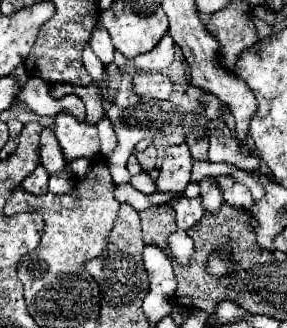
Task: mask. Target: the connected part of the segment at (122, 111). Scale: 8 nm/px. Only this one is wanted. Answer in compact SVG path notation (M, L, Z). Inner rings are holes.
M129 72L121 74L121 84L119 84L117 92L119 92L119 96L117 96L117 102L109 110L109 120L115 126L115 132L117 132L117 138L119 138L119 146L109 156L109 170L111 170L113 180L117 184L127 184L129 178L131 178L131 174L127 172L127 158L135 150L135 144L139 140L143 140L143 138L169 136L179 126L189 124L191 116L189 116L189 112L183 112L179 106L171 104L169 100L147 100L143 96L135 96L135 92L131 90L131 74Z

